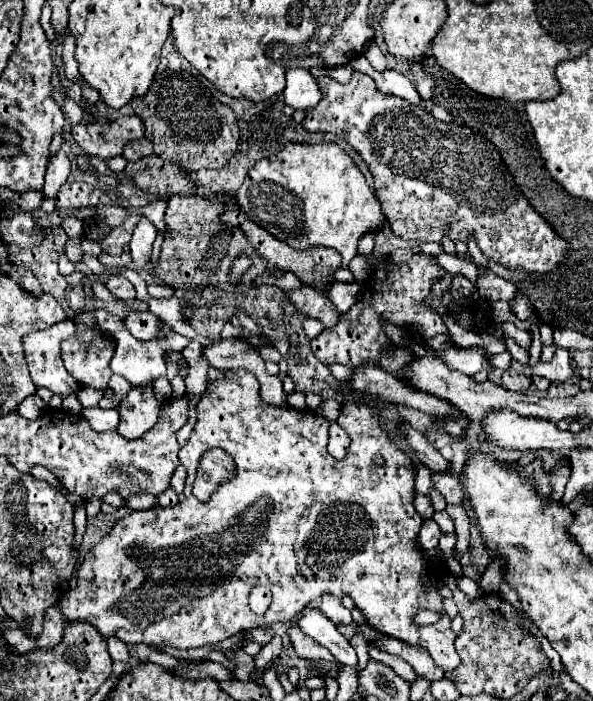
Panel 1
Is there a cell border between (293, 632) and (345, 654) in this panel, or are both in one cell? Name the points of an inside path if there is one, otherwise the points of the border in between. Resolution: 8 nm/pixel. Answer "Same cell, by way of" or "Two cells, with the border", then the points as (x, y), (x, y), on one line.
Two cells, with the border (297, 624), (302, 633), (305, 633), (316, 643), (328, 649), (337, 659), (337, 662)

